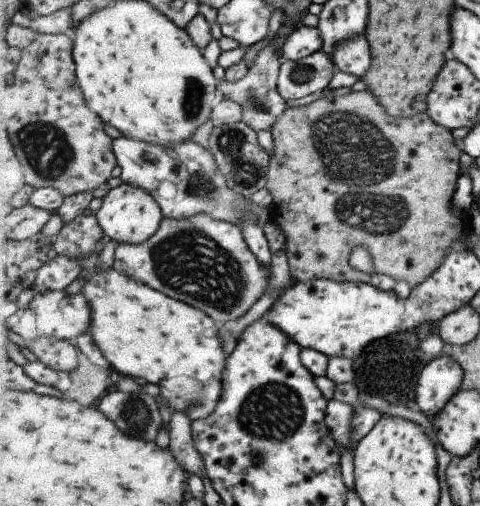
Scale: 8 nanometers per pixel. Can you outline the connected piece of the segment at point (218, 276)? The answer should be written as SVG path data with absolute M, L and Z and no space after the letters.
M208 213L182 221L168 217L162 223L160 231L150 241L142 245L120 244L115 255L114 267L120 273L126 273L128 277L146 283L169 297L204 309L204 312L220 325L245 317L246 313L249 313L250 309L253 309L254 305L266 295L273 273L273 269L270 267L266 269L260 263L257 254L248 247L246 237L238 225L228 221L218 221Z

